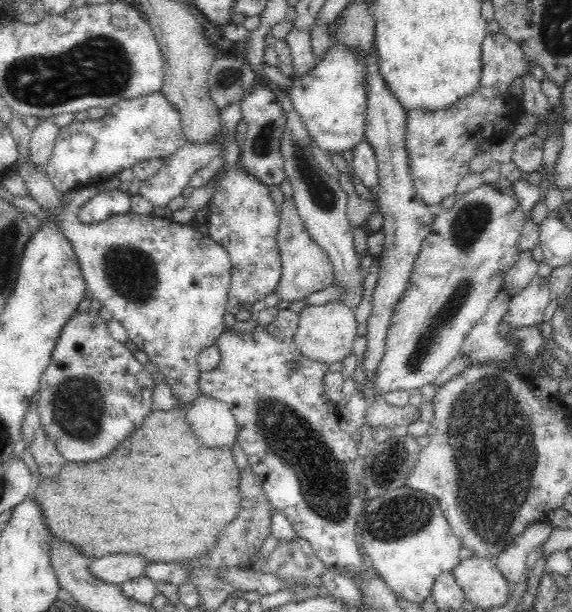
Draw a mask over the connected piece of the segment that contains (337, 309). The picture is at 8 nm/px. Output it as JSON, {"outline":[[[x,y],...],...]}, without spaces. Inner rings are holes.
{"outline":[[[331,301],[319,306],[306,305],[299,312],[299,324],[293,336],[297,349],[310,360],[319,361],[338,368],[341,362],[353,353],[353,344],[357,335],[358,321],[355,313],[339,301]]]}

